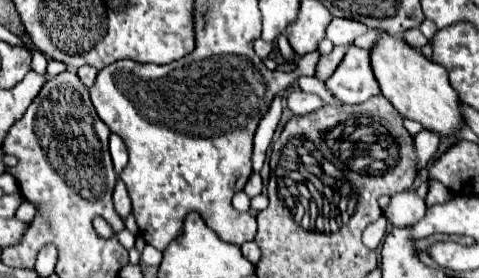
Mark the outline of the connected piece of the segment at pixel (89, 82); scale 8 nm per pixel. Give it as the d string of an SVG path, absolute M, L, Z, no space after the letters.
M84 65L77 70L77 75L88 88L94 84L97 73L98 71L94 67L88 65Z

